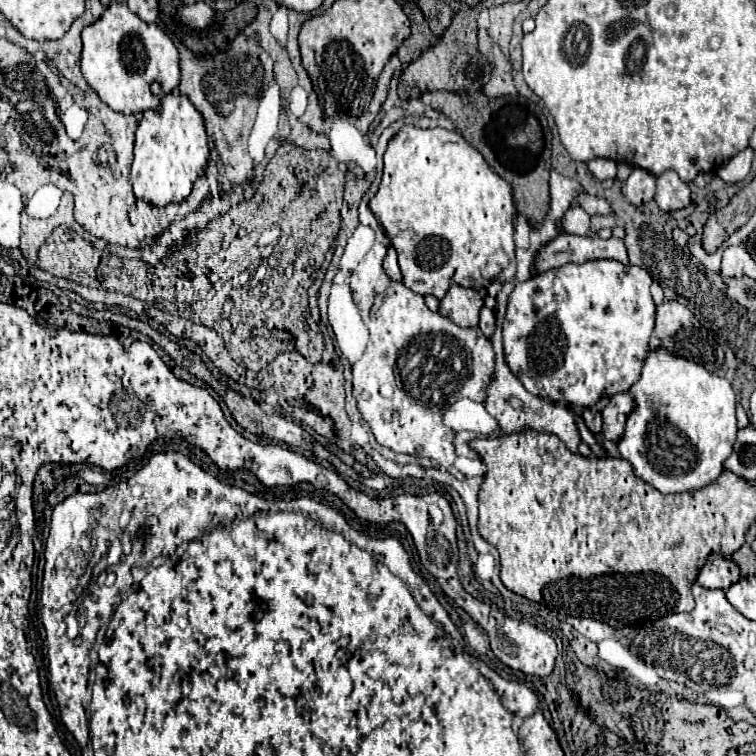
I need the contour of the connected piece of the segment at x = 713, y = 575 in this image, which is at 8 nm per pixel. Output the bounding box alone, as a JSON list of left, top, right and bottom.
[696,555,740,591]

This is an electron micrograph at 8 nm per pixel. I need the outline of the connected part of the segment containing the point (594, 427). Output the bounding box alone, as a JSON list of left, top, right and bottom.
[582,409,602,435]

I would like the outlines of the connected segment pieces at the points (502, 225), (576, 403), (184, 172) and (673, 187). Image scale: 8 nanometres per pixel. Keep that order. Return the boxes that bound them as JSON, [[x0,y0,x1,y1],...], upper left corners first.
[[370,125,516,299],[502,259,656,407],[130,83,208,207],[656,169,692,211]]

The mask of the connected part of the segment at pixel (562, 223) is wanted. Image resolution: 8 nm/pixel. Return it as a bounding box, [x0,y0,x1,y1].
[556,205,590,235]

